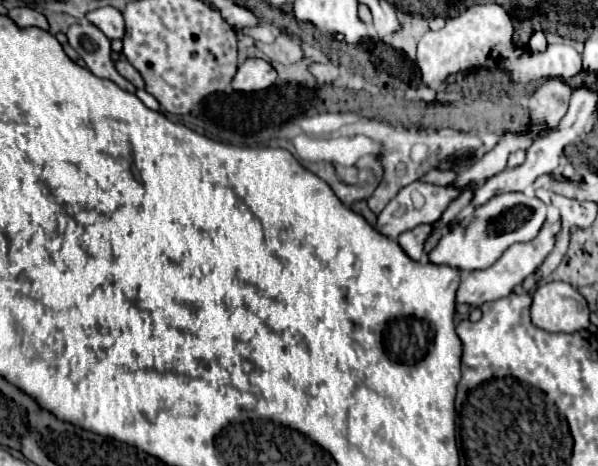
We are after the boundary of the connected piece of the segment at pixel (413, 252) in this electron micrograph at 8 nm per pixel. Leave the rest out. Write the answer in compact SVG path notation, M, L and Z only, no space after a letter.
M419 225L411 231L405 231L399 235L399 245L403 247L403 251L413 259L419 261L421 259L421 249L425 245L425 241L429 239L429 235L433 233L433 225Z

